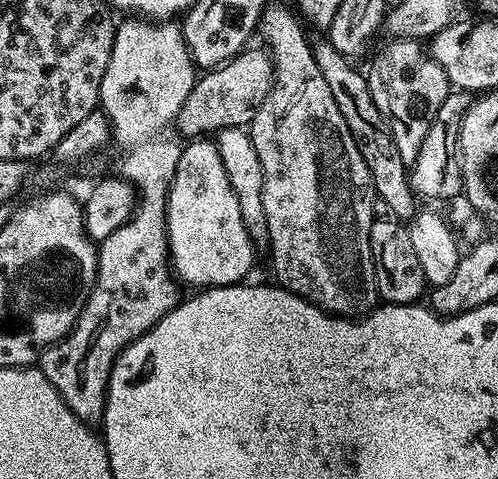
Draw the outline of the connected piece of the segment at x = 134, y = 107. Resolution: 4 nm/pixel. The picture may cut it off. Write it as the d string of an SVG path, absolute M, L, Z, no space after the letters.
M128 17L123 24L122 22L116 28L116 36L114 37L114 45L112 46L112 56L110 57L110 65L106 65L106 73L102 73L102 85L100 86L100 102L99 110L103 111L108 119L109 125L112 127L111 142L116 143L116 147L120 150L120 160L117 161L116 167L119 178L125 179L127 183L131 183L136 189L138 196L136 201L136 209L133 211L130 221L126 221L126 225L122 225L122 229L114 229L114 233L110 233L110 237L99 240L96 260L98 261L98 269L96 270L96 283L92 287L90 297L86 301L86 305L82 309L82 313L78 317L78 321L72 326L71 331L59 339L51 347L44 348L43 353L38 360L38 366L42 373L46 373L46 381L50 381L50 385L54 385L54 389L58 389L58 393L62 397L62 401L66 401L66 405L71 409L78 418L85 421L99 420L104 414L104 399L108 395L108 382L110 381L110 373L116 358L120 356L126 349L126 345L130 345L138 337L142 337L154 325L158 325L158 321L162 321L162 317L166 317L166 313L170 313L170 309L174 309L176 304L182 298L181 284L177 282L170 270L170 260L168 258L168 226L166 225L166 205L168 204L168 190L174 181L174 173L178 169L178 161L182 150L181 144L176 144L174 140L168 136L168 127L175 124L176 115L182 109L182 105L188 99L188 95L192 91L193 85L198 78L198 69L192 61L192 57L188 52L188 46L184 41L184 33L181 24L176 21L145 21L140 17Z

